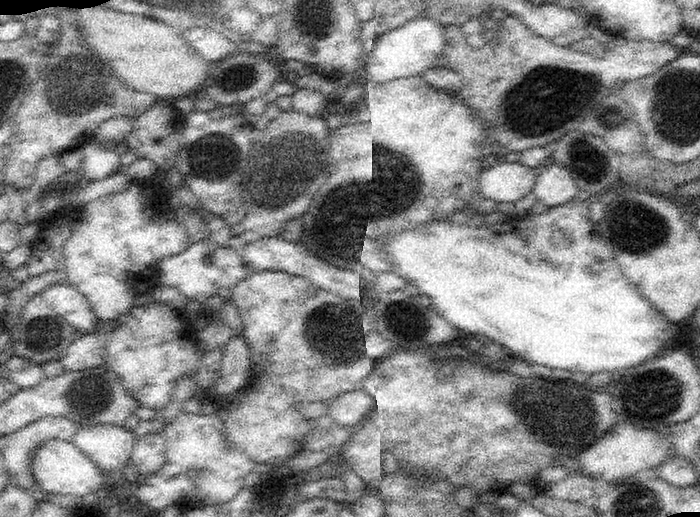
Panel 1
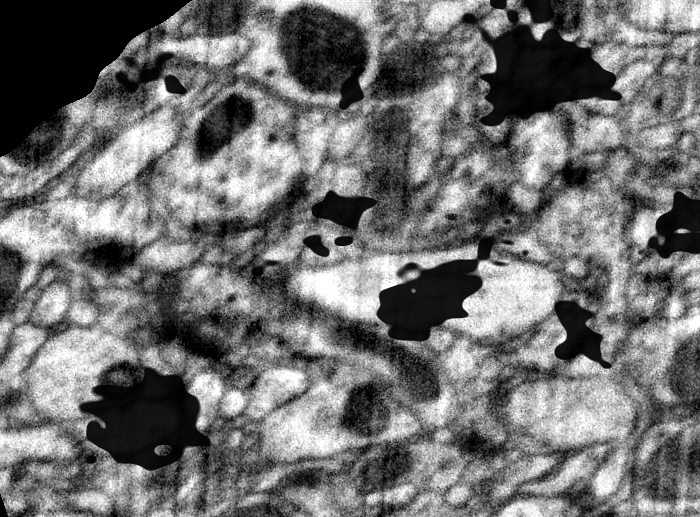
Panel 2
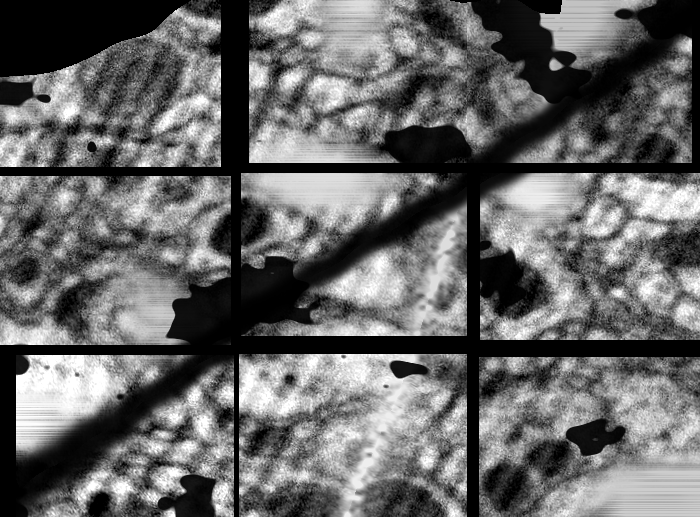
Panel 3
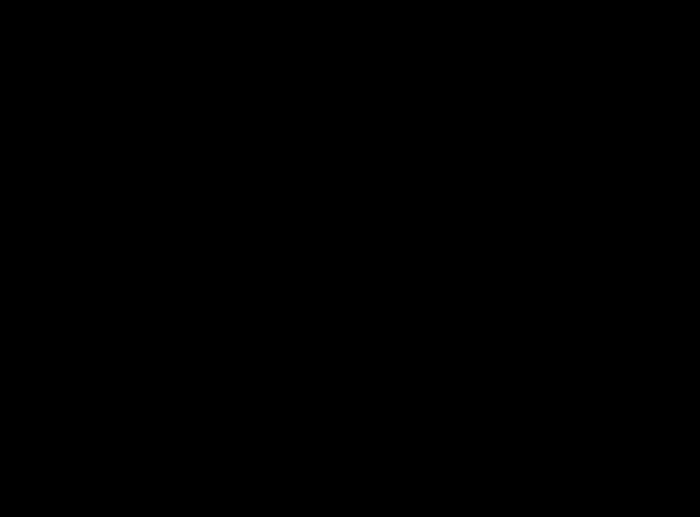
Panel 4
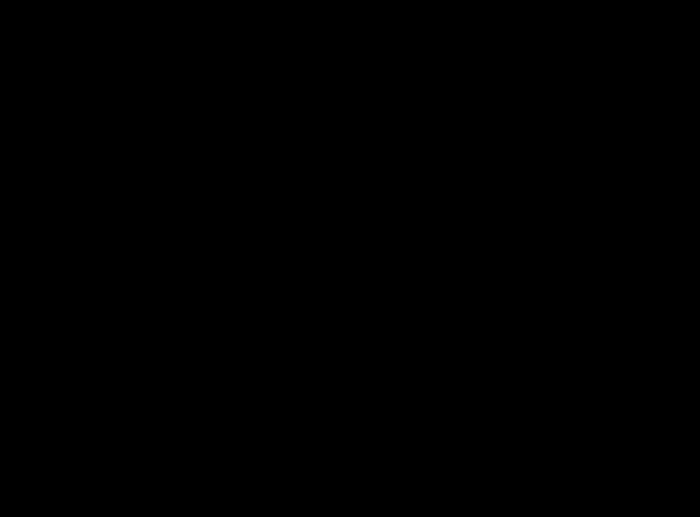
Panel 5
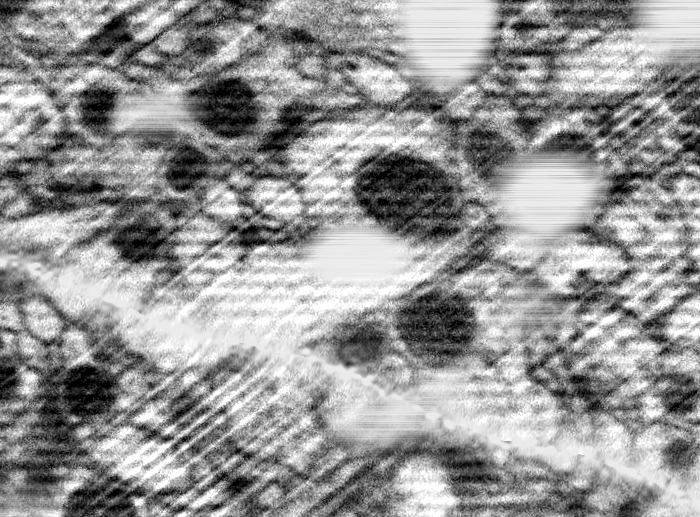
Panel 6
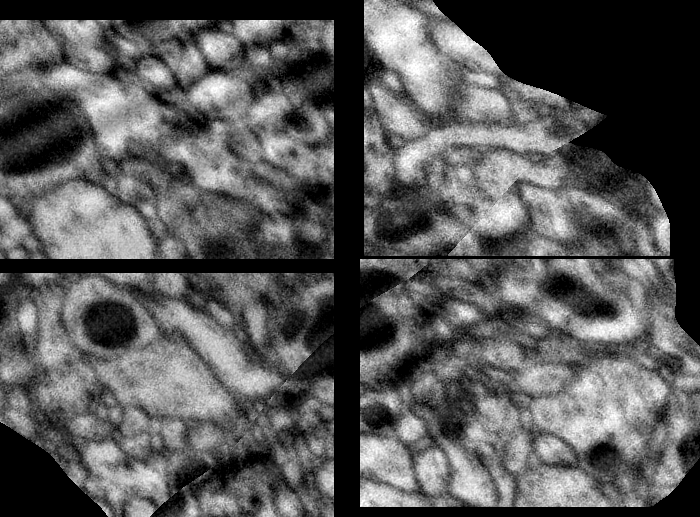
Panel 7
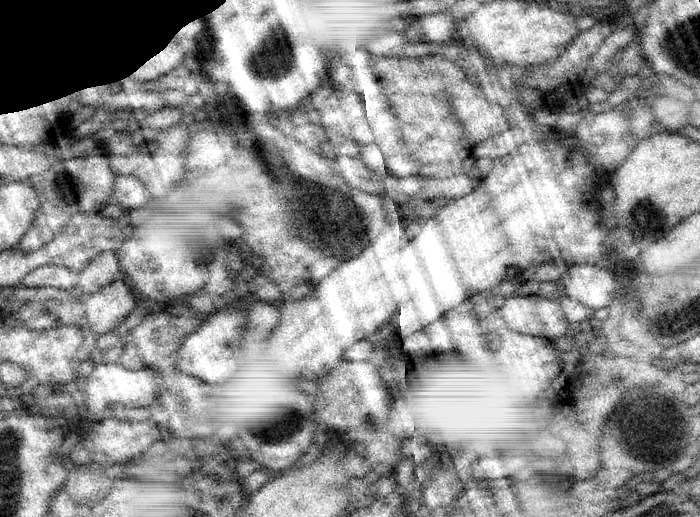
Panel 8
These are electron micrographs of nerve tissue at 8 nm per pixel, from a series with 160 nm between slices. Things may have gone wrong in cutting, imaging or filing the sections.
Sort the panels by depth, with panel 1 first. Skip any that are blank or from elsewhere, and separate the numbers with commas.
1, 6, 8, 2, 3, 7

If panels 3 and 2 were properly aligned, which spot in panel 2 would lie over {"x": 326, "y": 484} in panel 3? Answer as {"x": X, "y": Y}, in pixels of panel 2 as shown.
{"x": 408, "y": 104}

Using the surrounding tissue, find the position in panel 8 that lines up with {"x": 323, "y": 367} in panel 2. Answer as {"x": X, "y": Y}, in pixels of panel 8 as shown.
{"x": 481, "y": 328}

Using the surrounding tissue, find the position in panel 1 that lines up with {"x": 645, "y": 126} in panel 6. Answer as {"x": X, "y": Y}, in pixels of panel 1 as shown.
{"x": 139, "y": 126}

